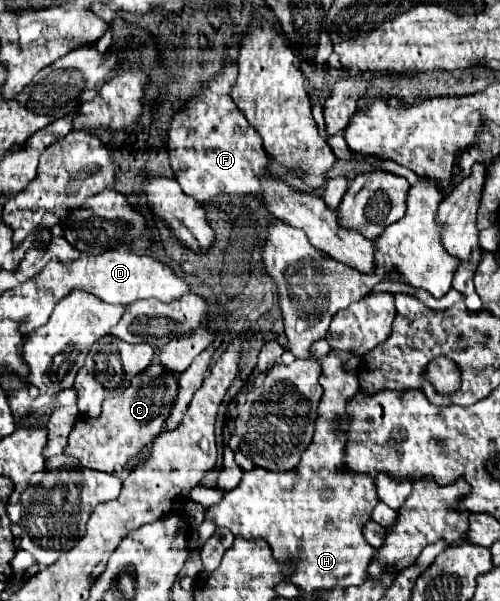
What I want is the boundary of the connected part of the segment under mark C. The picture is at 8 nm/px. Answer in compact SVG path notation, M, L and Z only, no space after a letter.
M153 363L147 371L131 379L131 387L121 395L103 401L103 413L99 419L79 417L73 431L69 433L69 443L65 455L75 457L83 467L113 473L119 467L125 467L129 459L147 451L149 443L161 431L169 409L177 399L177 381L169 371L159 363Z

